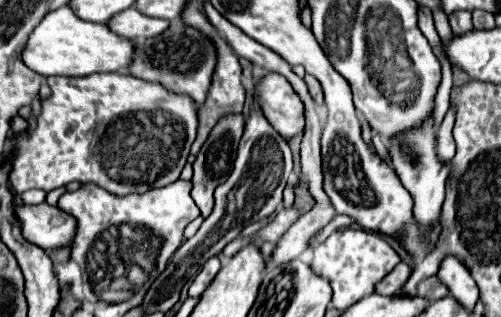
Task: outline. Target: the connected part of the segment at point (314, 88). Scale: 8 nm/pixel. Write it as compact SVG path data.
M306 74L306 84L308 84L308 90L310 90L310 96L314 98L314 102L318 104L318 106L324 106L324 96L322 96L322 88L320 88L320 82L314 78L314 76L310 76L310 74Z

